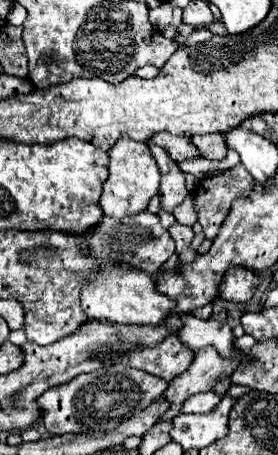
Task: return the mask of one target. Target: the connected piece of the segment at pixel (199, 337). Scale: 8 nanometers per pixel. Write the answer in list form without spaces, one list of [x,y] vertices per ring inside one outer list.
[[[178,313],[178,317],[182,321],[182,327],[176,329],[174,335],[190,351],[198,351],[198,349],[204,349],[206,345],[212,345],[218,351],[218,355],[224,359],[234,359],[240,365],[254,361],[254,357],[250,357],[250,353],[236,349],[236,339],[232,335],[232,329],[228,327],[228,323],[216,321],[212,317],[198,319],[192,313]]]

